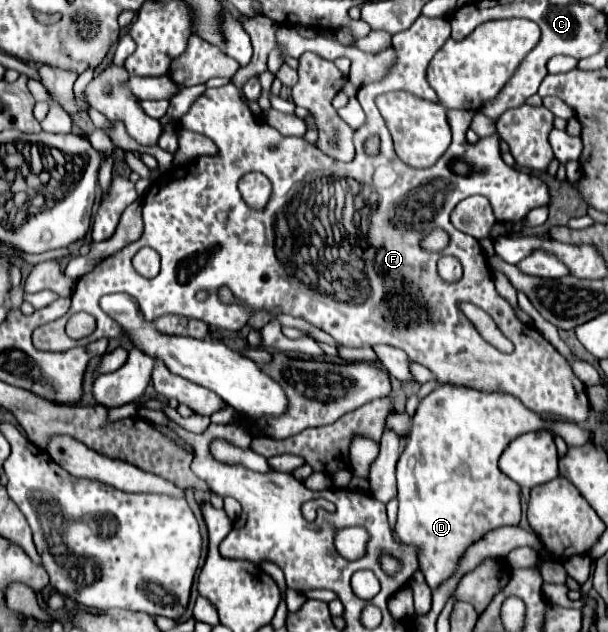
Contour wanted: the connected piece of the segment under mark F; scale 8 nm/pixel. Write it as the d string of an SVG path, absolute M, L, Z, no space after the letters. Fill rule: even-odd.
M419 16L409 30L393 36L399 64L395 64L381 82L359 88L357 92L357 100L367 114L367 126L355 132L357 156L349 164L321 154L317 146L301 138L281 136L269 124L257 122L243 106L233 84L207 88L179 124L211 136L219 148L217 154L171 168L153 180L145 192L141 238L101 260L89 274L81 276L73 288L69 312L51 324L39 326L33 332L33 344L41 350L63 352L75 346L87 346L99 338L117 340L125 336L125 328L99 306L101 296L116 292L135 298L147 322L155 322L165 314L177 314L203 320L217 330L241 330L247 324L249 312L239 304L223 304L219 300L217 290L227 286L233 296L247 302L249 308L303 318L331 334L343 346L373 348L377 344L389 344L401 348L413 362L427 366L439 384L511 394L539 416L575 424L585 422L591 414L585 384L577 380L567 360L561 358L535 326L527 326L517 318L515 310L499 296L487 260L479 260L481 246L477 239L455 230L449 220L457 202L473 194L483 194L489 198L499 222L521 222L533 208L549 204L545 182L501 160L501 138L497 132L479 138L479 142L471 146L465 140L465 132L473 112L465 110L449 112L453 142L437 164L423 170L405 166L393 152L391 134L377 110L375 98L391 90L407 90L427 100L435 98L427 82L427 66L449 34L447 18ZM369 136L381 138L377 156L365 152ZM457 160L467 162L471 172L465 176L455 174L451 168ZM247 172L261 172L273 184L271 202L263 212L251 210L237 190L237 182ZM303 184L327 184L329 188L333 184L333 198L321 198L317 210L307 210L309 190L313 190L313 186L305 188ZM367 188L377 198L367 198ZM329 210L339 214L331 216ZM435 226L451 234L451 244L439 254L427 254L419 246L421 232L429 232ZM143 246L157 250L161 256L161 272L151 280L137 274L131 266L133 254ZM441 256L455 256L461 262L463 276L457 282L447 282L439 276L437 260ZM201 288L209 292L205 302L195 300L195 292ZM395 294L399 294L399 304L409 298L409 302L413 306L419 304L421 310L405 306L405 310L399 310L399 316L393 314L391 300ZM461 302L471 302L485 310L515 344L515 350L503 354L483 340L479 330L461 312ZM81 310L97 310L97 330L87 338L71 340L65 334L65 324Z

